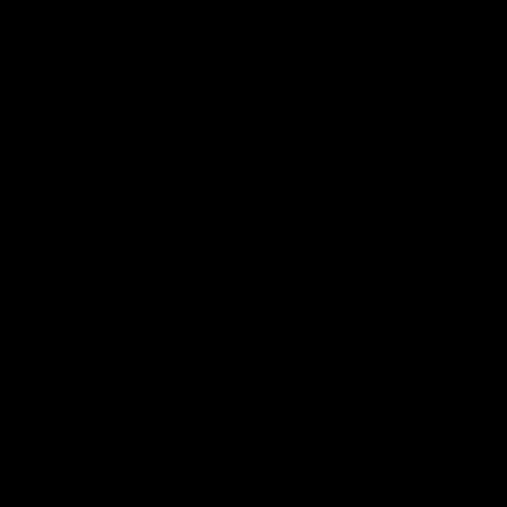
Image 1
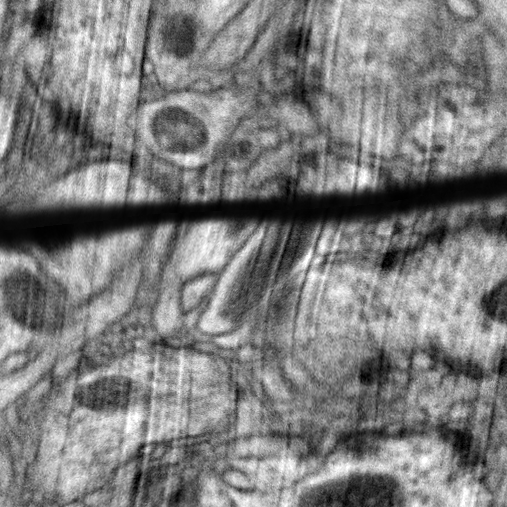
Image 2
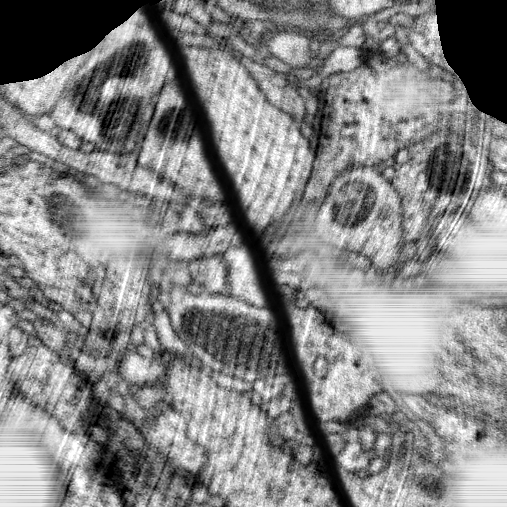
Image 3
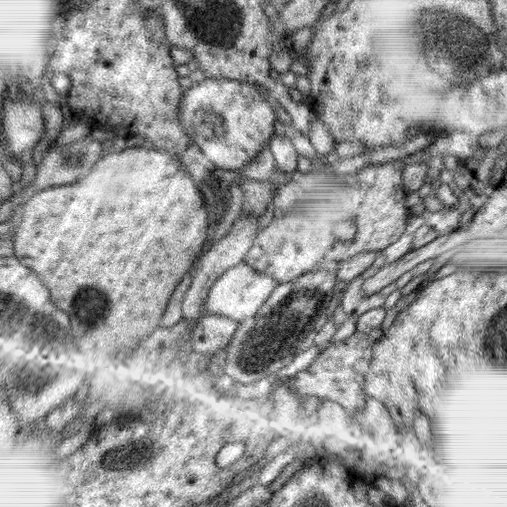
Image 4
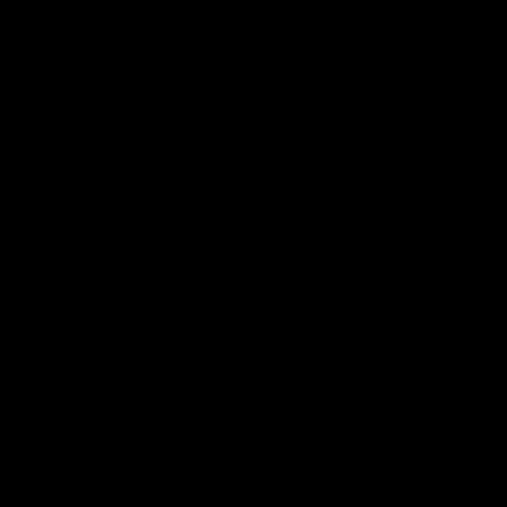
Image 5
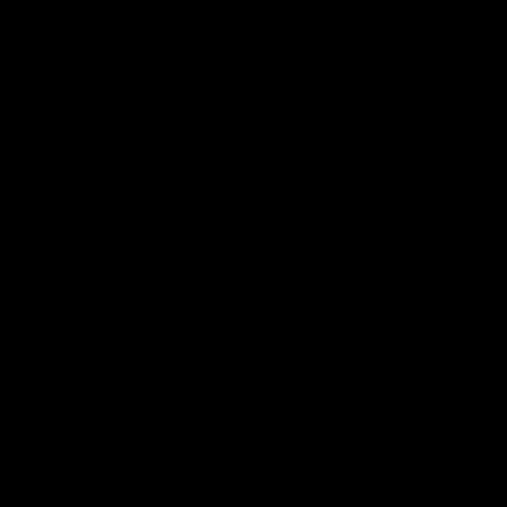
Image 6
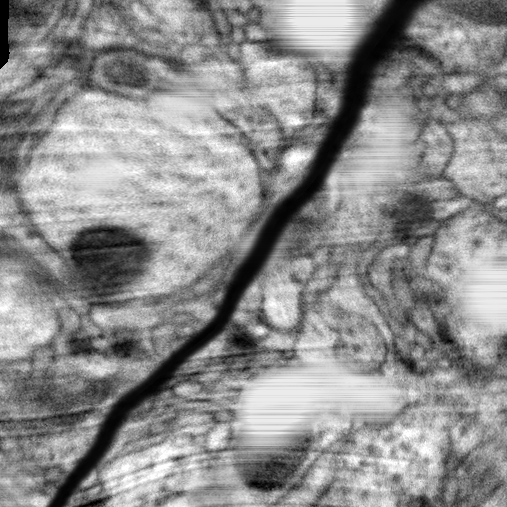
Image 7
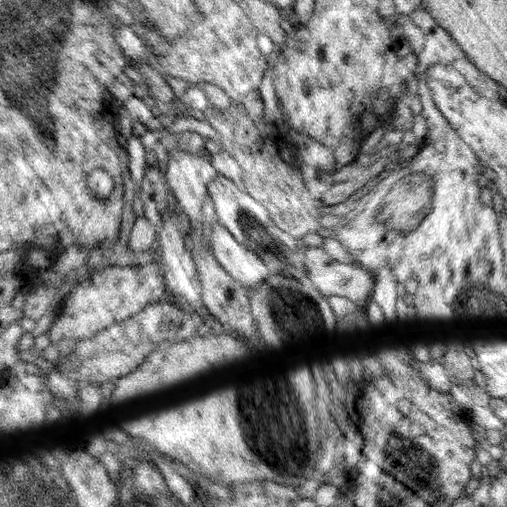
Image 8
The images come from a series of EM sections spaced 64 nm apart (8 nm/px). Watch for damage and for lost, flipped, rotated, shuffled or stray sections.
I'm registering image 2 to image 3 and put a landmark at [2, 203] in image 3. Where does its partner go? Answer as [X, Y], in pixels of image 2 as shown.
[70, 448]

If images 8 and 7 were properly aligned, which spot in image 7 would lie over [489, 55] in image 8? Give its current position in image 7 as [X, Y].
[494, 452]

